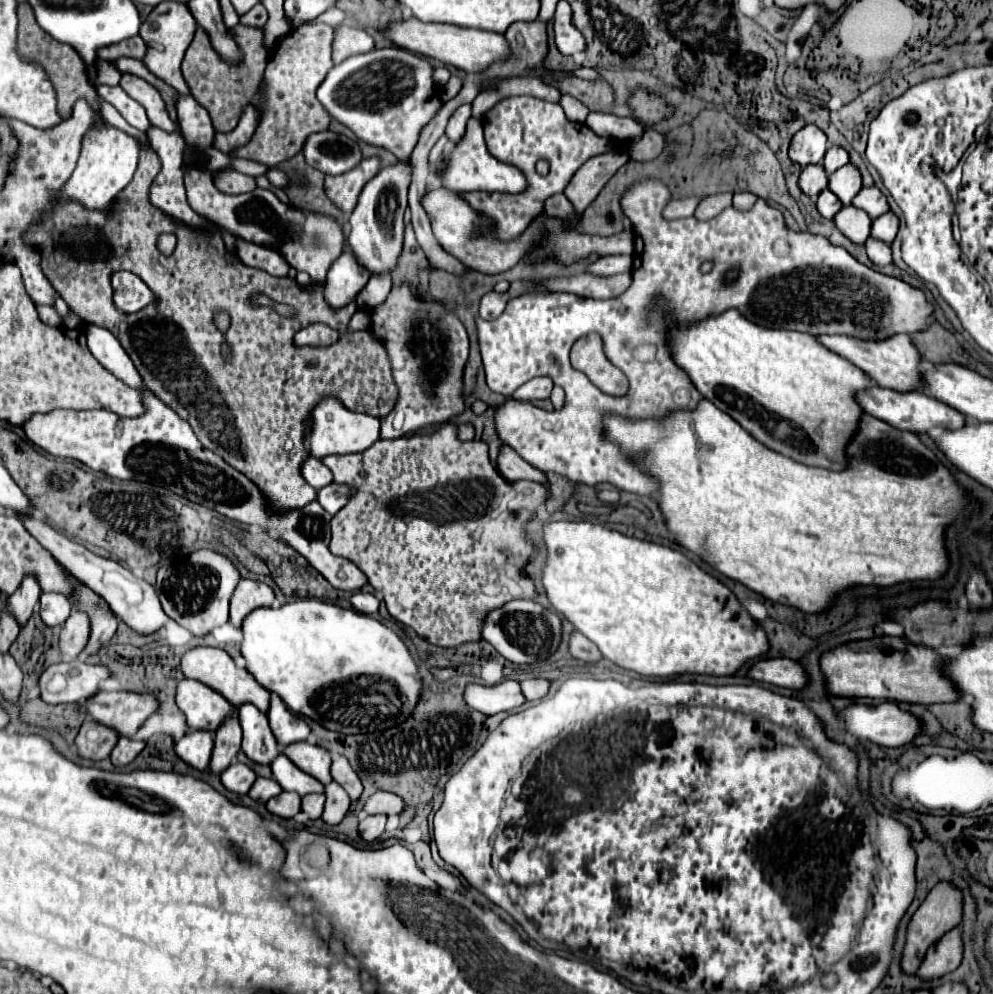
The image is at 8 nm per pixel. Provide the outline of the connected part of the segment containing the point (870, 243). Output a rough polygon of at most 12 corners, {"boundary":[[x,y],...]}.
{"boundary":[[869,237],[865,241],[869,259],[877,267],[891,263],[891,247]]}

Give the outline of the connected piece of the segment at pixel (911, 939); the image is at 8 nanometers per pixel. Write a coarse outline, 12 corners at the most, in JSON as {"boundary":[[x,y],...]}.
{"boundary":[[937,883],[911,919],[903,971],[963,915],[963,893]]}

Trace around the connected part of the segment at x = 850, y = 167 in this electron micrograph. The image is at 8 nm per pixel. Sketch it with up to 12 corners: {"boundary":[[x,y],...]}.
{"boundary":[[853,163],[829,177],[829,189],[845,203],[861,189],[861,173]]}

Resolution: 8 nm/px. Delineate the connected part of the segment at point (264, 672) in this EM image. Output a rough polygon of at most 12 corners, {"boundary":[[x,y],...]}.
{"boundary":[[370,615],[243,621],[247,671],[329,731],[405,721],[423,679]]}

